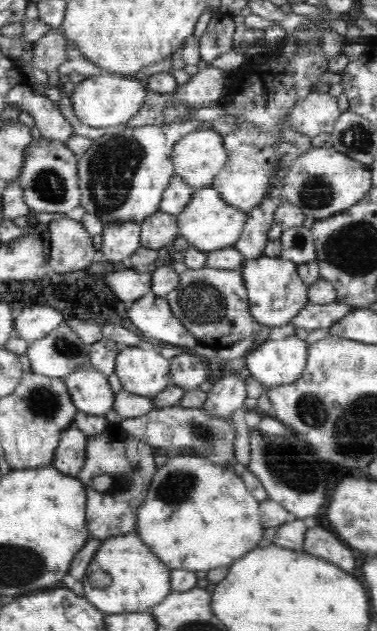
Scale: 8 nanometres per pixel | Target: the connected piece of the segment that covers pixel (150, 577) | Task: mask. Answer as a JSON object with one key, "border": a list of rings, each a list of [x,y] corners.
{"border":[[[129,534],[103,540],[103,547],[99,555],[95,555],[89,569],[103,571],[109,569],[109,577],[113,583],[107,589],[89,587],[89,580],[82,579],[85,583],[85,595],[93,605],[97,605],[105,613],[125,613],[125,611],[149,611],[159,601],[163,601],[173,588],[171,587],[172,571],[157,557],[156,553],[142,540],[139,534]]]}

